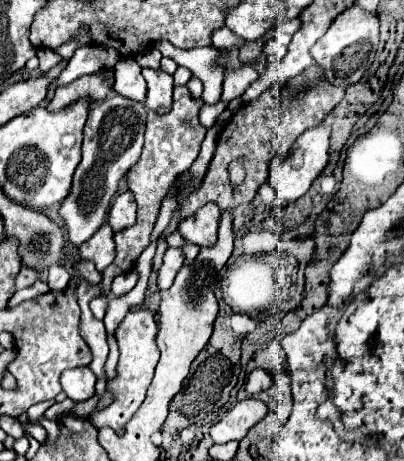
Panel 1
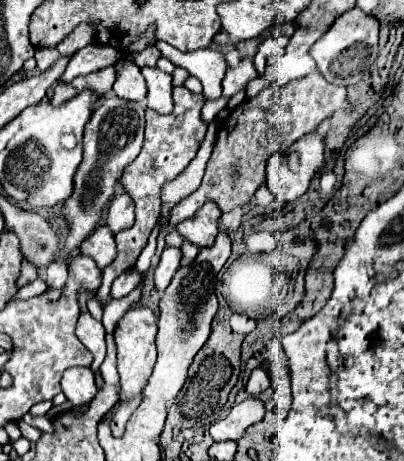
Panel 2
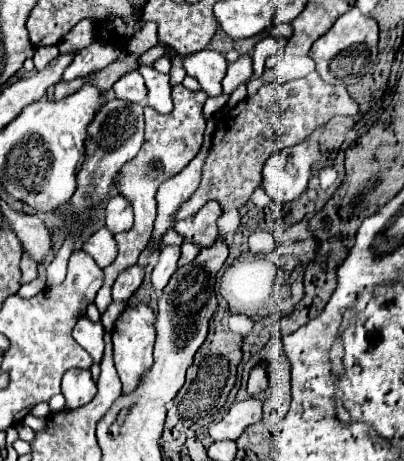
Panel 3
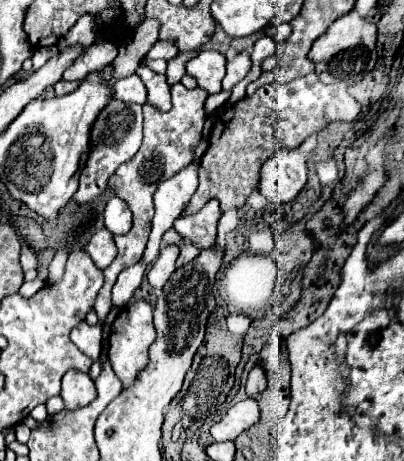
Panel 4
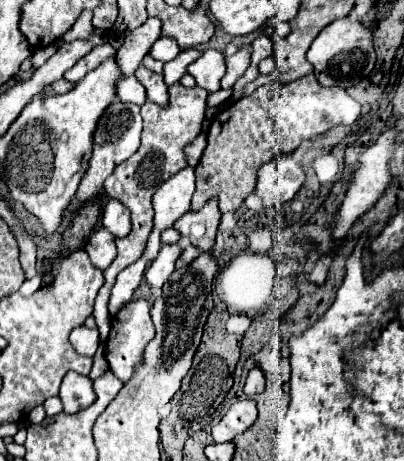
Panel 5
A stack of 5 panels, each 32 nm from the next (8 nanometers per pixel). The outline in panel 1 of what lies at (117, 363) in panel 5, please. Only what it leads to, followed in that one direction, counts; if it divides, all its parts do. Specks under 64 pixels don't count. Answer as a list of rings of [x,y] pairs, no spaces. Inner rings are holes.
[[[132,308],[126,318],[122,320],[122,324],[116,330],[116,340],[120,346],[120,360],[118,360],[118,368],[116,368],[116,376],[108,382],[108,392],[112,392],[114,400],[104,406],[102,410],[96,410],[90,420],[92,424],[100,430],[104,426],[120,432],[120,428],[124,428],[124,424],[132,418],[132,414],[140,408],[140,404],[144,402],[146,396],[146,388],[152,382],[154,376],[154,368],[156,368],[156,360],[158,360],[158,348],[154,342],[154,314],[150,310],[144,308]]]

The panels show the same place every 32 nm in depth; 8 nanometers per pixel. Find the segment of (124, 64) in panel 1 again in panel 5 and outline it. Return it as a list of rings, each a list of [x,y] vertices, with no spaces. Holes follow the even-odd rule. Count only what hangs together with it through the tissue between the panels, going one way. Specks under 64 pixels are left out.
[[[128,76],[116,84],[116,96],[122,102],[134,102],[142,106],[146,102],[146,88],[140,84],[136,76]]]

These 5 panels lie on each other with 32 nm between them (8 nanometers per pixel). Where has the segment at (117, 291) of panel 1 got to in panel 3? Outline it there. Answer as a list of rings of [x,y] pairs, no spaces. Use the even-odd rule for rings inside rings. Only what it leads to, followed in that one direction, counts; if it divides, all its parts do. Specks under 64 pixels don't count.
[[[134,265],[124,270],[115,280],[111,295],[113,301],[124,301],[129,299],[140,287],[144,278],[144,270]]]

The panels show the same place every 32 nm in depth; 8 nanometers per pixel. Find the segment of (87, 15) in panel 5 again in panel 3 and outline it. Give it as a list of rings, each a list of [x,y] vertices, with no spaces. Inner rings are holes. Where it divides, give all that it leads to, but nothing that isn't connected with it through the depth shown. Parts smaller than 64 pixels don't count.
[[[82,20],[82,22],[78,22],[78,24],[58,42],[58,50],[60,50],[60,54],[78,52],[78,50],[90,46],[94,40],[96,40],[94,22],[92,22],[92,20]]]

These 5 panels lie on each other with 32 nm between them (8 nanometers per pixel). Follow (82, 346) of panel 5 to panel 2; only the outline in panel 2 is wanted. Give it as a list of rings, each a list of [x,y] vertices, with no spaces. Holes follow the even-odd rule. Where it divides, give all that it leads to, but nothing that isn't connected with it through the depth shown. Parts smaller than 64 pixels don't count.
[[[83,292],[79,297],[79,305],[81,309],[80,320],[78,320],[78,326],[76,326],[76,336],[80,338],[80,342],[92,352],[94,356],[94,362],[92,362],[92,370],[94,372],[100,372],[100,364],[104,362],[104,356],[106,356],[106,331],[102,322],[94,320],[90,312],[87,309],[87,300],[91,298],[91,295],[87,292]]]

